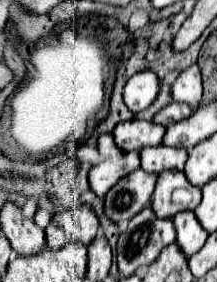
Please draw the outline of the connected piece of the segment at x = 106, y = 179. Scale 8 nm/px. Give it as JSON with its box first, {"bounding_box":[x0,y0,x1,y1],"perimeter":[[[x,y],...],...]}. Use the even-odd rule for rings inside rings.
{"bounding_box":[88,134,140,198],"perimeter":[[[102,134],[98,138],[98,152],[100,162],[92,166],[88,174],[90,188],[96,196],[104,198],[106,190],[112,188],[120,178],[136,170],[140,164],[138,152],[120,152],[112,140],[112,134]]]}

